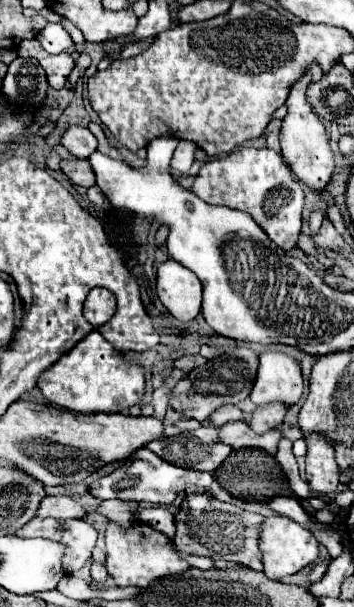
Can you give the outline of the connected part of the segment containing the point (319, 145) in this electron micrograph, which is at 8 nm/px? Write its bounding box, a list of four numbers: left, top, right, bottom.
[280,73,334,191]

